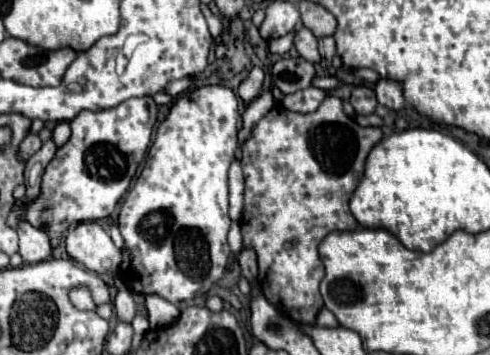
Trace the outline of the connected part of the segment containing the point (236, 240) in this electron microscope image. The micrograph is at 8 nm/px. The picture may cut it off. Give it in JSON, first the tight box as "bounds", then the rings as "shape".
{"bounds":[228,222,242,258],"shape":[[[232,222],[230,234],[228,234],[228,244],[230,244],[230,250],[232,250],[234,258],[238,258],[240,252],[242,252],[242,234],[240,234],[240,224],[238,222]]]}

